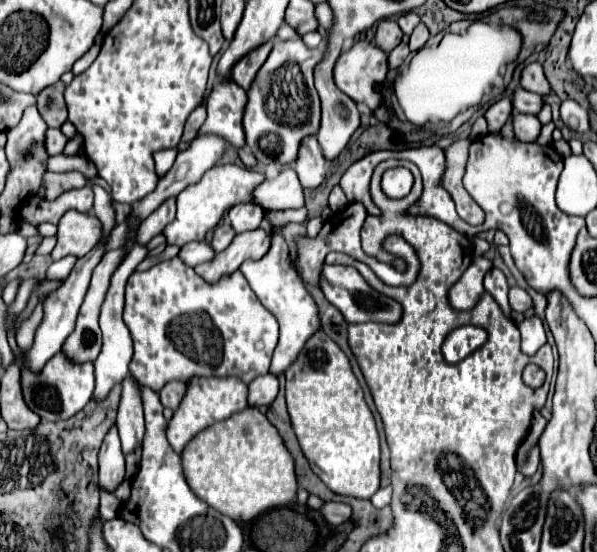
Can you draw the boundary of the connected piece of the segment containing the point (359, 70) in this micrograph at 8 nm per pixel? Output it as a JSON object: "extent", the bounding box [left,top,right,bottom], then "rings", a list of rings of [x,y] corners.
{"extent":[335,42,389,110],"rings":[[[355,42],[351,50],[343,52],[335,64],[335,84],[341,92],[345,92],[349,98],[353,98],[355,102],[361,102],[365,106],[369,106],[371,110],[377,110],[383,104],[383,94],[377,88],[385,78],[387,78],[389,66],[387,66],[387,54],[377,48],[371,42]]]}

